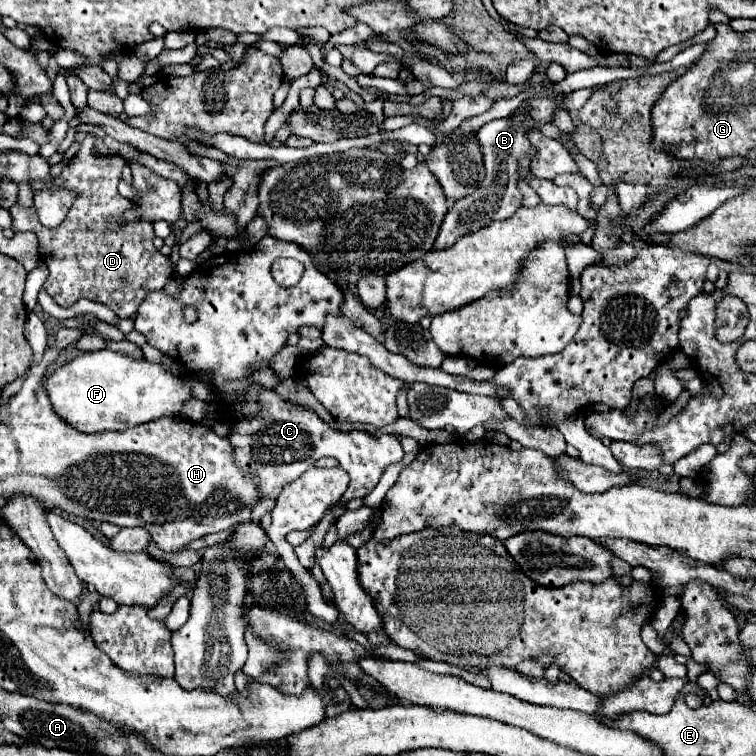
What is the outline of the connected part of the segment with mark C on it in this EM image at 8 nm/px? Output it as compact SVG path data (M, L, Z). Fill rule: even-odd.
M256 382L248 384L242 394L236 394L232 398L218 392L216 406L222 412L222 420L224 416L228 418L232 458L246 476L258 480L260 498L276 500L284 484L294 482L298 474L308 470L316 460L334 456L350 474L350 486L340 500L342 504L346 504L352 498L366 498L378 484L386 466L402 460L404 456L402 444L396 434L368 434L364 430L342 432L334 426L338 424L336 418L332 418L332 422L324 422L314 410L286 402L272 388Z

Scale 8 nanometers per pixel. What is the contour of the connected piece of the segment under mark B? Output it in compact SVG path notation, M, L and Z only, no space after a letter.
M552 94L548 98L530 100L530 108L528 108L526 114L516 112L510 118L492 120L492 122L484 124L478 130L476 138L484 148L484 166L486 166L486 178L484 178L482 190L466 196L466 200L460 200L450 208L450 212L446 214L444 222L442 222L440 234L438 234L436 242L434 242L434 248L432 248L434 252L440 252L440 250L446 250L446 248L454 246L458 238L462 238L466 234L472 234L472 232L488 226L494 220L502 220L502 218L512 216L522 206L516 182L520 180L518 158L524 156L528 152L528 148L530 148L530 142L526 138L526 130L536 128L536 122L550 122L552 120L554 110L560 108L554 98L556 98L556 94Z

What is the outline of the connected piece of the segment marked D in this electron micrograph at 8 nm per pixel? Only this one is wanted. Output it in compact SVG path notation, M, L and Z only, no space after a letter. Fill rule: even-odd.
M90 138L90 142L82 142L78 154L72 158L72 164L60 174L60 180L64 180L68 188L76 188L76 192L80 192L64 222L58 228L46 228L40 224L34 206L22 208L14 204L10 208L14 218L12 230L36 232L40 242L40 256L50 270L44 288L56 304L68 308L80 298L90 298L94 302L112 304L112 310L118 314L118 318L130 318L136 314L140 302L150 292L164 288L174 268L168 256L164 256L152 244L152 224L146 220L124 224L122 212L130 202L120 196L116 186L126 160L120 160L120 156L96 158L92 154L92 140L94 138ZM116 224L122 226L116 228Z

